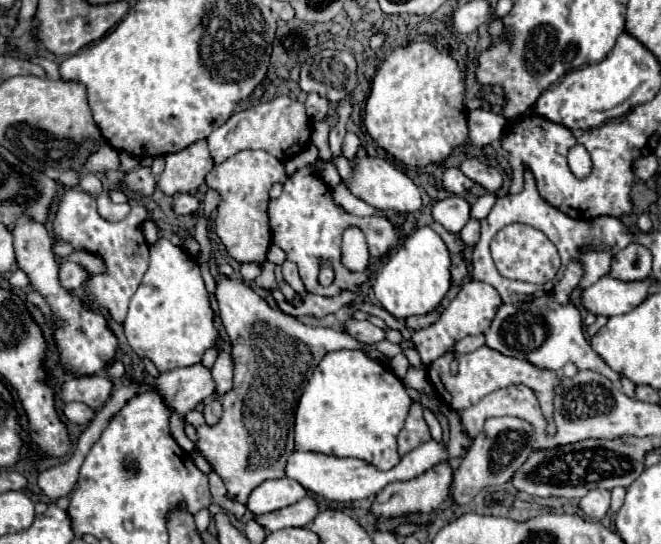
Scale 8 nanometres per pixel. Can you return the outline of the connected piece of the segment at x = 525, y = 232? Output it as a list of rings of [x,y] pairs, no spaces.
[[[520,223],[510,224],[495,235],[495,239],[491,241],[491,255],[503,277],[527,283],[551,281],[561,265],[559,253],[555,247],[551,247],[551,241],[541,231]]]

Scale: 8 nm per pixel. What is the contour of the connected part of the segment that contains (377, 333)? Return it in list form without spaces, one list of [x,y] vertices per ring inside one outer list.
[[[347,319],[343,323],[345,333],[349,333],[351,337],[355,337],[357,341],[363,343],[379,343],[385,339],[385,331],[375,327],[371,321],[357,321],[357,319]]]

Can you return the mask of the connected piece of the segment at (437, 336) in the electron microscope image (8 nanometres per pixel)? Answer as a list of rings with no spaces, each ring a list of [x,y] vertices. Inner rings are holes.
[[[469,281],[461,287],[461,291],[451,299],[451,303],[447,305],[447,309],[441,313],[439,321],[433,323],[431,327],[423,329],[423,331],[415,331],[411,336],[411,342],[413,348],[419,351],[421,360],[425,365],[429,365],[431,361],[435,361],[437,357],[445,355],[447,349],[455,343],[455,341],[461,341],[465,335],[481,335],[489,329],[499,305],[501,305],[501,297],[499,293],[487,285],[487,283],[481,283],[481,281]]]

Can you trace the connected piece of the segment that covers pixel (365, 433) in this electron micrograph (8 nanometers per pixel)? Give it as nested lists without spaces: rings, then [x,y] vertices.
[[[333,351],[313,371],[295,413],[295,449],[333,457],[355,457],[379,471],[399,463],[397,435],[409,413],[411,399],[387,365],[371,361],[363,351]]]

